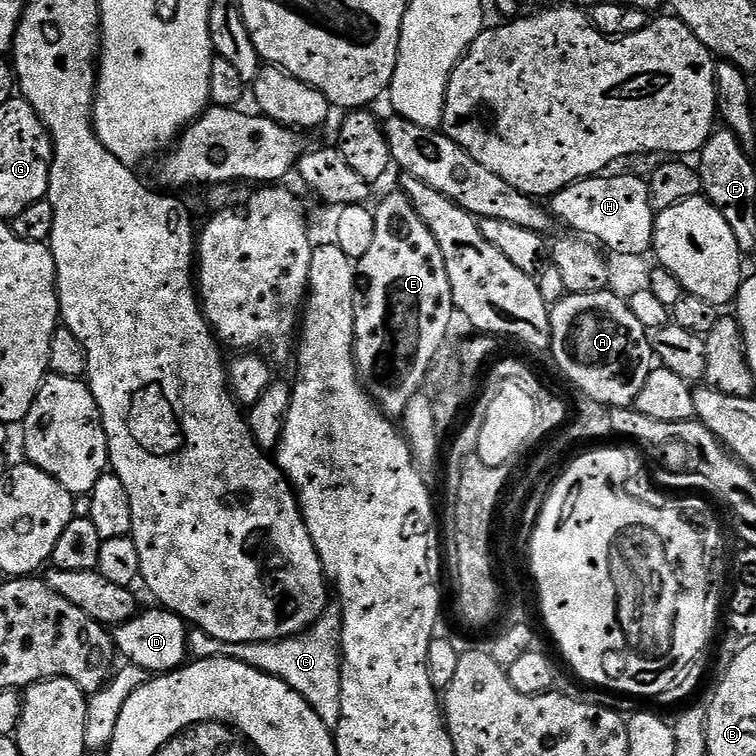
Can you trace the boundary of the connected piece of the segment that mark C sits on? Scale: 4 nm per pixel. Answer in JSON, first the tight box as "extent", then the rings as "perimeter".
{"extent":[188,610,341,730],"perimeter":[[[328,610],[308,631],[288,640],[271,640],[261,644],[227,644],[208,632],[196,630],[189,635],[188,651],[198,660],[210,660],[213,656],[237,660],[286,682],[286,686],[290,686],[315,710],[327,728],[335,730],[340,721],[341,625],[341,613]]]}

